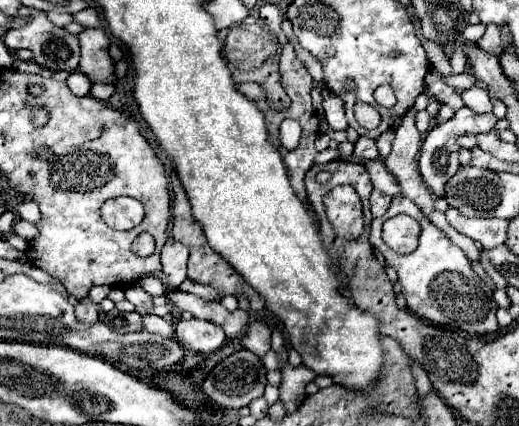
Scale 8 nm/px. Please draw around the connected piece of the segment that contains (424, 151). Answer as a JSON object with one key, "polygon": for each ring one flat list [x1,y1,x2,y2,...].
{"polygon":[[464,106,459,109,449,121,445,123,439,123,439,125,432,128,423,141,423,147,421,147,421,155,419,155,419,171,421,171,421,177,425,179,425,183,433,189,435,195,443,197,445,191,445,183,455,175,457,167,459,167,459,143,457,139,467,135,467,133,473,133,473,135,479,135,479,133,487,133,495,127,498,119,493,112,476,115,474,111]]}

